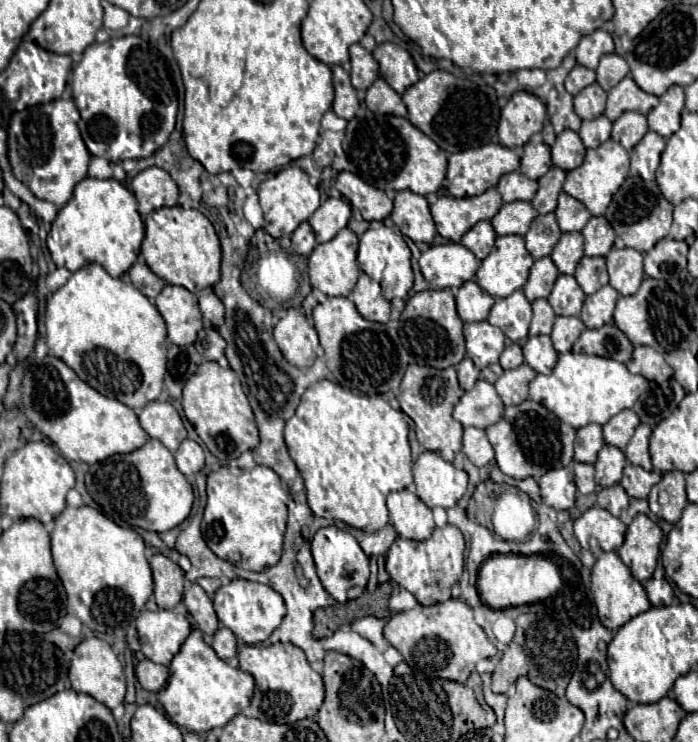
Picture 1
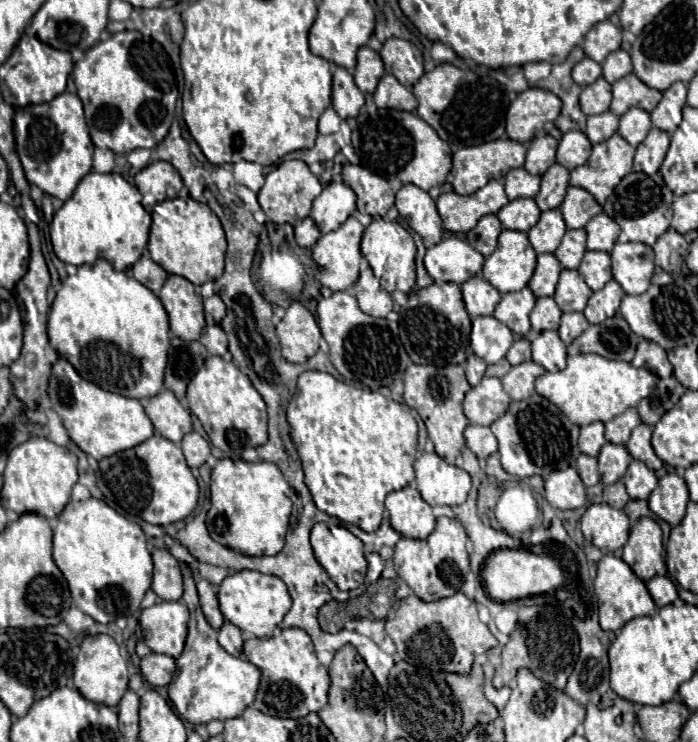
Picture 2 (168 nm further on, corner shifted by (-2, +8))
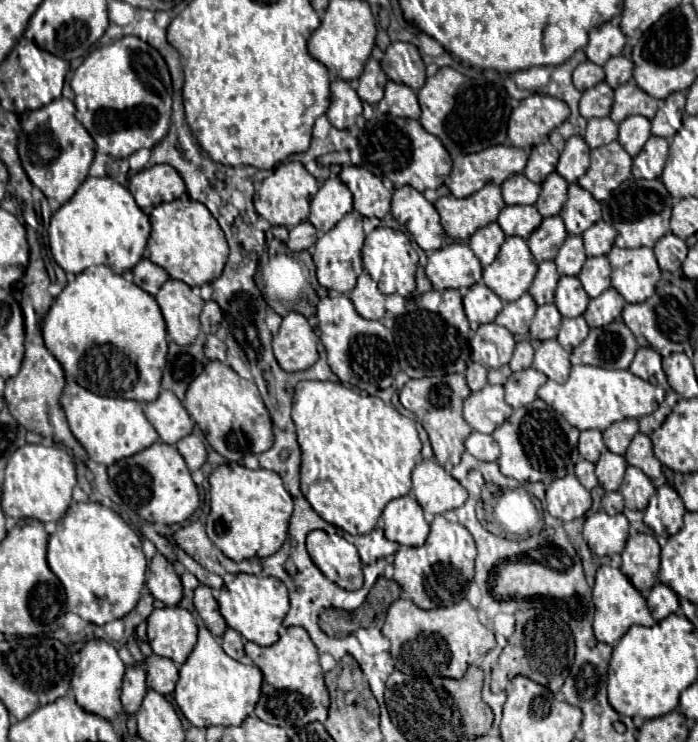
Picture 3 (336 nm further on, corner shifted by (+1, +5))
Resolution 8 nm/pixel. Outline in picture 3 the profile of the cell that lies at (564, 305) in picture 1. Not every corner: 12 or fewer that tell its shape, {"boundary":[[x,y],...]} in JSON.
{"boundary":[[561,276],[557,310],[575,318],[587,310],[589,296],[577,276]]}

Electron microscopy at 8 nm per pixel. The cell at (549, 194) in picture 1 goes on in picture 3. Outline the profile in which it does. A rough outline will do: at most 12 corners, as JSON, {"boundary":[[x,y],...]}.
{"boundary":[[557,172],[545,178],[537,200],[541,216],[555,216],[567,198],[569,182]]}

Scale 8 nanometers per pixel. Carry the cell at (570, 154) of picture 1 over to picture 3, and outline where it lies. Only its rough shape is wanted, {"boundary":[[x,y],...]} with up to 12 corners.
{"boundary":[[581,136],[565,142],[557,172],[577,182],[589,168],[589,146]]}

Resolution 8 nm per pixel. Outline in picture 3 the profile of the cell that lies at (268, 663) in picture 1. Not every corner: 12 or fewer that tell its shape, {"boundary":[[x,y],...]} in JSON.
{"boundary":[[303,628],[245,644],[263,672],[255,714],[275,726],[323,722],[329,692]]}

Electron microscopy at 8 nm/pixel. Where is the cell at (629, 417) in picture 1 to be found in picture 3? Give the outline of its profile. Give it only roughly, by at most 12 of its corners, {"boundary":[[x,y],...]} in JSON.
{"boundary":[[635,418],[619,420],[603,430],[605,446],[625,454],[633,434]]}

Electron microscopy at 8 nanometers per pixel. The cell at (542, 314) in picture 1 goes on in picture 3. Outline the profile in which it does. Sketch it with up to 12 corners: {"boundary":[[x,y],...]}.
{"boundary":[[555,304],[539,306],[531,324],[531,338],[555,338],[561,314]]}

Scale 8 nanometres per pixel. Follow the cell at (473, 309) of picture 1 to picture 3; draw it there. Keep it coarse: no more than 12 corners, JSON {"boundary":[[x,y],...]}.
{"boundary":[[485,284],[463,296],[469,322],[487,324],[503,302]]}

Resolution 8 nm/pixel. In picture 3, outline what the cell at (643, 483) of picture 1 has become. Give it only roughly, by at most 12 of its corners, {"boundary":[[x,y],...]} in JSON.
{"boundary":[[627,466],[619,492],[629,510],[643,510],[653,482]]}

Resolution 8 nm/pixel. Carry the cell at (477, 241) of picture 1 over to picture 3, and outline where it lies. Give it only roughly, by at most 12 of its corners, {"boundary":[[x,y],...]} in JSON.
{"boundary":[[497,222],[479,228],[469,246],[483,266],[491,264],[505,240]]}

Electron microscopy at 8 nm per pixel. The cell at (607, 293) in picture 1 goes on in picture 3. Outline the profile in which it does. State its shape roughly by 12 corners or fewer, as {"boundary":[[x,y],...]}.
{"boundary":[[615,288],[589,302],[583,318],[591,328],[621,314],[625,298]]}

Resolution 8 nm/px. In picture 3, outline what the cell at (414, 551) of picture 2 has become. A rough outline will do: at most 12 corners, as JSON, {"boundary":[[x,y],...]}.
{"boundary":[[435,516],[395,552],[395,582],[423,610],[465,598],[469,530]]}

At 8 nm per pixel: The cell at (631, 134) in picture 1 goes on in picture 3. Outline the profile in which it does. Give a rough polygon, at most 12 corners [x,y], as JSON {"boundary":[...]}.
{"boundary":[[645,116],[619,124],[617,142],[635,158],[651,136]]}

